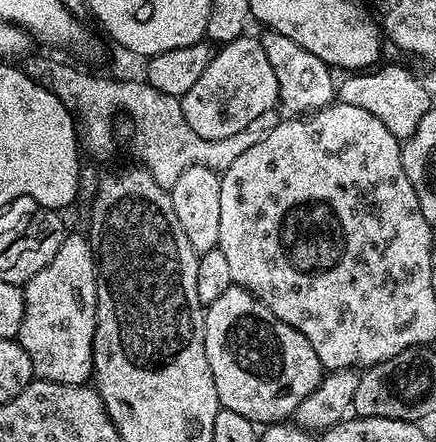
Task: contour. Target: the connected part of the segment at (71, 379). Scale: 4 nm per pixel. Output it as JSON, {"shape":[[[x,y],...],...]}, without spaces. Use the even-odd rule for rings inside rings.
{"shape":[[[75,232],[68,233],[67,238],[57,248],[57,256],[37,272],[23,286],[23,319],[19,325],[17,340],[33,364],[36,375],[44,382],[82,386],[90,383],[95,368],[95,327],[99,308],[99,276],[97,259],[90,241],[87,242]]]}

